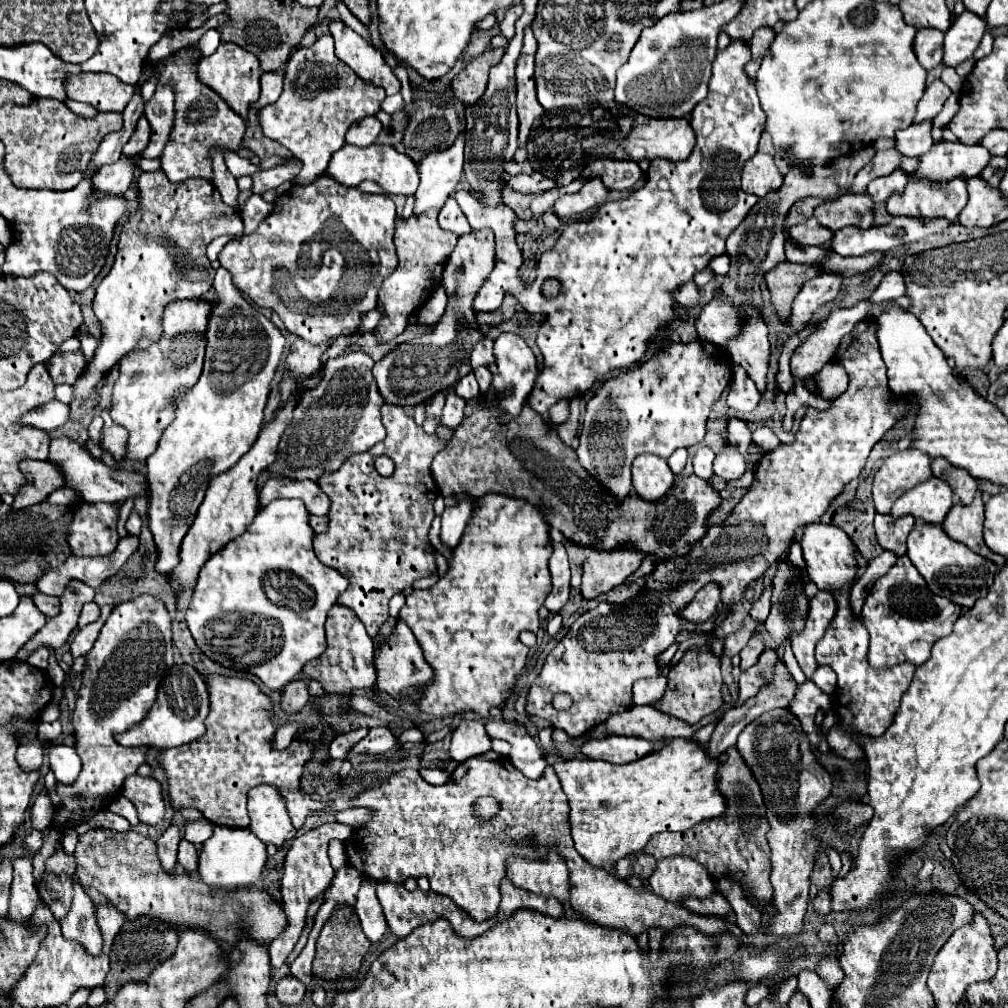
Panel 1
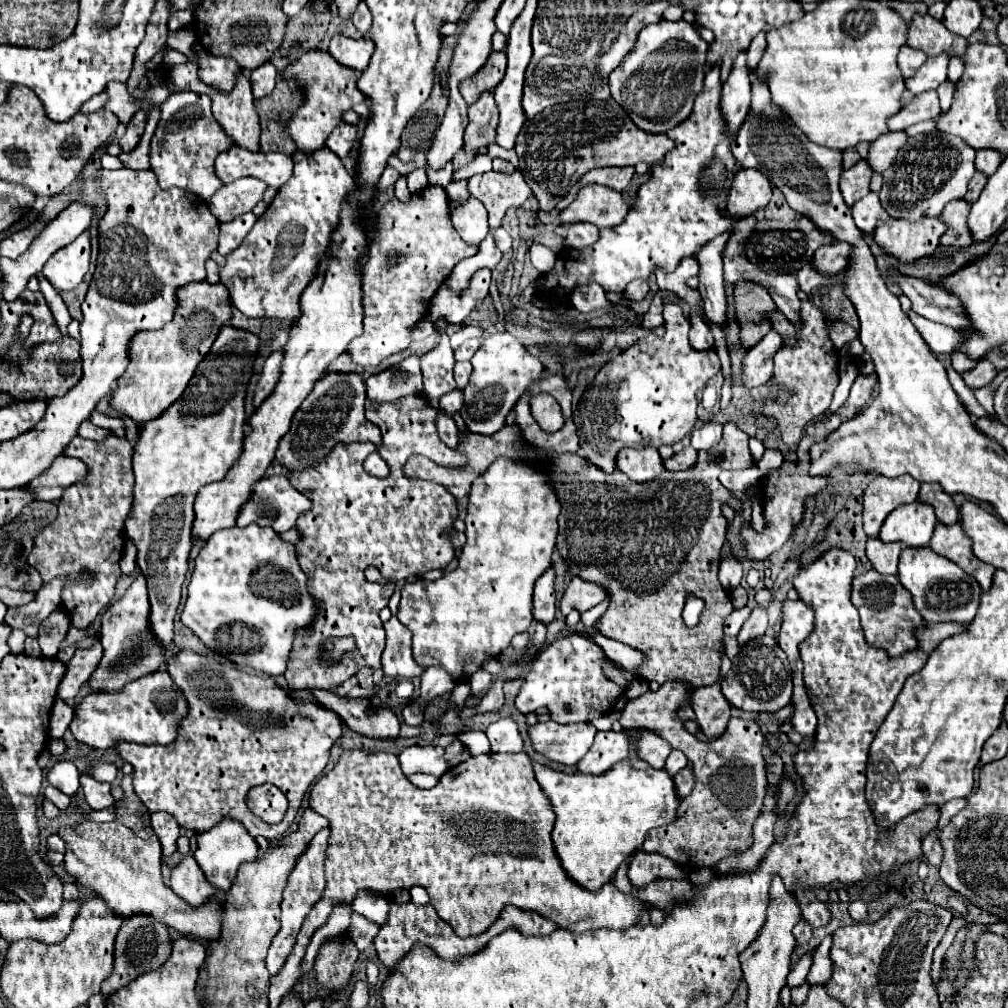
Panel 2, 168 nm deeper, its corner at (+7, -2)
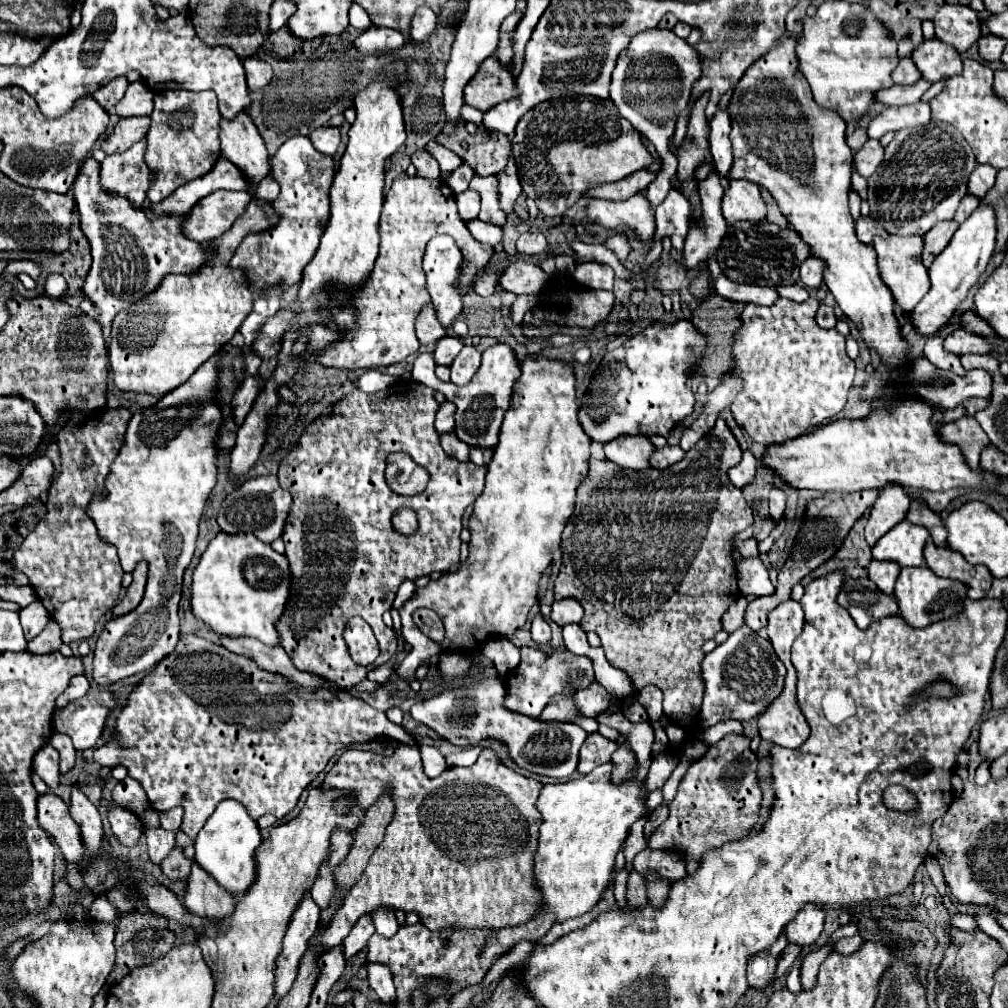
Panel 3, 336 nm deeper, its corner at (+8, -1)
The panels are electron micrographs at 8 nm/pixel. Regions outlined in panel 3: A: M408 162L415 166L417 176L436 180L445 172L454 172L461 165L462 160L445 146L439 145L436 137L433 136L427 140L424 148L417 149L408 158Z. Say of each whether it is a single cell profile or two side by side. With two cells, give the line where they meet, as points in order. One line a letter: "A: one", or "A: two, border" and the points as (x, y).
A: two, border (424, 147), (437, 162), (441, 174)

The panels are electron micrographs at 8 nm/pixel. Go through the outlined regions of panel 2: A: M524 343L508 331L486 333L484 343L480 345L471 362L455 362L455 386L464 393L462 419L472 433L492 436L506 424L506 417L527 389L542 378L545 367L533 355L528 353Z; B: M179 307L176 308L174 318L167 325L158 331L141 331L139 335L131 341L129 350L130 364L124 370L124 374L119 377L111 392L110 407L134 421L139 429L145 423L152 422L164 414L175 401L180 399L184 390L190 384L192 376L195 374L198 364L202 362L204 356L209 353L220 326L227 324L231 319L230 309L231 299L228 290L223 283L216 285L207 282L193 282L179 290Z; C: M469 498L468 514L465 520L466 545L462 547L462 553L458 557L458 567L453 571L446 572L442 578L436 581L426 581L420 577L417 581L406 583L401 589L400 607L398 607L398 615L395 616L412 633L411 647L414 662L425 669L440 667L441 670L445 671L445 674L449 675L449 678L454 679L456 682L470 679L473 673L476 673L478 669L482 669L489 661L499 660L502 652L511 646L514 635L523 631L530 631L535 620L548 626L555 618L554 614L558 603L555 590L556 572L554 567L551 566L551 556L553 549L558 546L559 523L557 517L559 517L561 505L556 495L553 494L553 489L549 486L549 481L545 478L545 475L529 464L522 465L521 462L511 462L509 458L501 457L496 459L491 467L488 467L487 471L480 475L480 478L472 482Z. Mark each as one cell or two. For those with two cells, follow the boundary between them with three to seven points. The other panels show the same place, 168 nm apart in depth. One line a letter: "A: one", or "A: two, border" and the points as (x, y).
A: two, border (471, 361), (472, 372), (463, 389)
B: one
C: two, border (550, 566), (534, 582), (531, 609), (534, 620)

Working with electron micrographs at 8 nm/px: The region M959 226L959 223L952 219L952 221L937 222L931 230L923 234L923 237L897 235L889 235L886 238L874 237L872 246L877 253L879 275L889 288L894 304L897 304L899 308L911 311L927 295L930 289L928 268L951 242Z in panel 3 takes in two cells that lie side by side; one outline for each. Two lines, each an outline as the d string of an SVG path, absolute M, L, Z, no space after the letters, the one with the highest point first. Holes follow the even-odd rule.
M954 219L952 221L937 222L931 230L923 234L923 248L920 259L925 268L930 268L938 254L945 250L959 226L959 223Z
M889 235L886 238L874 237L872 246L877 253L879 275L881 275L881 280L889 288L894 304L897 304L902 310L913 310L930 289L928 268L923 266L920 259L923 238L897 235Z

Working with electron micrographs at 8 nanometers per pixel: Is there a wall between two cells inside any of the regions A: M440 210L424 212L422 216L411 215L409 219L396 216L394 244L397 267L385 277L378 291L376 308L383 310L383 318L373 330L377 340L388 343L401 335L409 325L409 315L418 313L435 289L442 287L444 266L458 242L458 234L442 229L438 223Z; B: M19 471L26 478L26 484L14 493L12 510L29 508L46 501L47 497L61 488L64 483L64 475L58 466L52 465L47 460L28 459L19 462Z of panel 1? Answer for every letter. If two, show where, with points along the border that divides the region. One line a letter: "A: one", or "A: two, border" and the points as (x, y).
A: one
B: one

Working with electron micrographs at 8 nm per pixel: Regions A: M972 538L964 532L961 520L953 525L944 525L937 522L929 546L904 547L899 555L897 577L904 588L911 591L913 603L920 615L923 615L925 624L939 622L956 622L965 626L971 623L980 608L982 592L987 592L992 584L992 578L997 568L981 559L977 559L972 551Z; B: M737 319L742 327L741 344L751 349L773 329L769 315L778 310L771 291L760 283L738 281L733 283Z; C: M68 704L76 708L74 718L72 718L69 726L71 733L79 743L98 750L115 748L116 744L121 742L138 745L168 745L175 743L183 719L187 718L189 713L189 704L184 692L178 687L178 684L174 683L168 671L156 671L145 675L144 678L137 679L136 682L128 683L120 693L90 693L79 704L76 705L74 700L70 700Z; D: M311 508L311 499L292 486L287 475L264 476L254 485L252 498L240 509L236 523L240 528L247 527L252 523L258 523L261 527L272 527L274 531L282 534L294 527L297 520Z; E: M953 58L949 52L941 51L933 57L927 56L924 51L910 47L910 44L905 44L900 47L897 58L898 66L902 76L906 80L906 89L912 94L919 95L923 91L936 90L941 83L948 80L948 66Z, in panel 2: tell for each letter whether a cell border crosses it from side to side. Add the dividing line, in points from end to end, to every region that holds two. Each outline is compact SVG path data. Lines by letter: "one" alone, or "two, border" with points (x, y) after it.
A: two, border (929, 545), (934, 551), (950, 558), (961, 566), (977, 581), (983, 591)
B: one
C: one
D: one
E: two, border (928, 56), (918, 69), (906, 80)

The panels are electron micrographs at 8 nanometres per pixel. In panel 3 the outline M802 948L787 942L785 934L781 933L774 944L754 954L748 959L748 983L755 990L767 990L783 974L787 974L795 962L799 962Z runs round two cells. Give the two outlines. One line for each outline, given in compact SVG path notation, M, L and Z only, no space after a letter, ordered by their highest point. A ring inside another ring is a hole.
M781 933L774 944L754 954L748 959L747 973L748 983L755 990L764 991L772 985L772 979L777 968L778 958L787 946L785 934Z
M787 943L787 946L785 946L778 958L777 968L775 969L772 983L781 978L783 974L787 974L795 962L799 962L797 958L799 958L801 951L802 948L800 948L800 946Z

